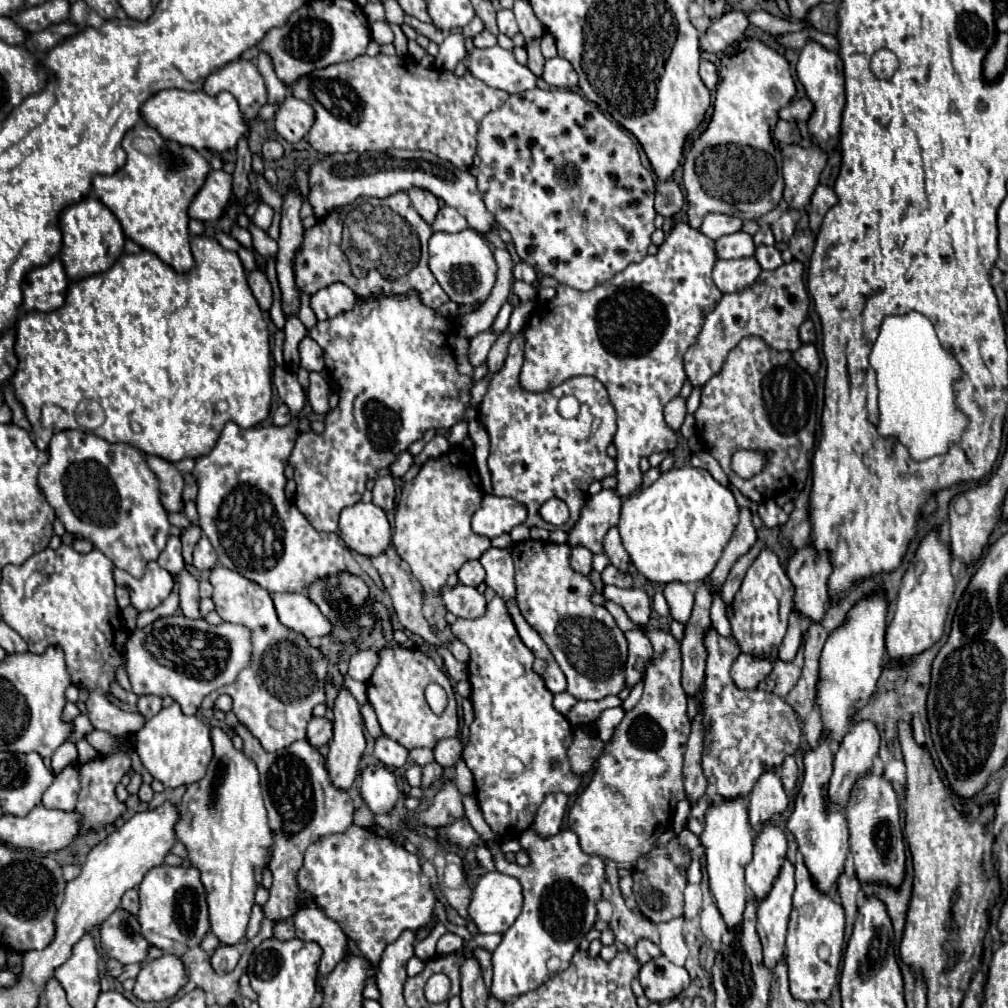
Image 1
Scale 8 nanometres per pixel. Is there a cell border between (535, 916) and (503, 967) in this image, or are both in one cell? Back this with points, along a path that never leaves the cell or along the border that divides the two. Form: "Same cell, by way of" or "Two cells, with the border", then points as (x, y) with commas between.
Same cell, by way of (523, 953)

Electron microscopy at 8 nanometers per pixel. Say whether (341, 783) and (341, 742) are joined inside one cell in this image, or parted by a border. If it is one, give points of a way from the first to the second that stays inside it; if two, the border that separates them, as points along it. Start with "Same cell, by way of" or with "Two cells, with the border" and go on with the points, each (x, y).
Same cell, by way of (342, 763)

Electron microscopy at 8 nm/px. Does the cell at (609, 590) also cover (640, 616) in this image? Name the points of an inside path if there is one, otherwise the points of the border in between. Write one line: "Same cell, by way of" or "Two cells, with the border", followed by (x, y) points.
Same cell, by way of (643, 600)

